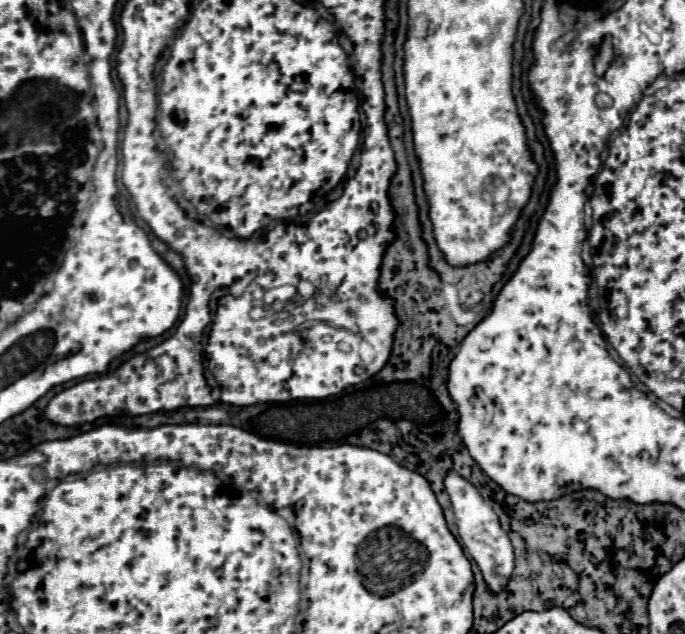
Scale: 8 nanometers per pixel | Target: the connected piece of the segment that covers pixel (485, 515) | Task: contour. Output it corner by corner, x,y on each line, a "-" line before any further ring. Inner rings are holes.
448,472
444,478
444,486
452,500
458,534
462,538
462,546
464,546
466,554
470,554
476,560
478,568
484,574
484,580
488,582
488,588
492,592
500,592
506,586
506,582
514,570
514,550
508,540
508,534
502,530
496,512
492,512
492,508
488,508
486,500
480,496
480,492
472,484
468,484
468,480
464,480
456,472

